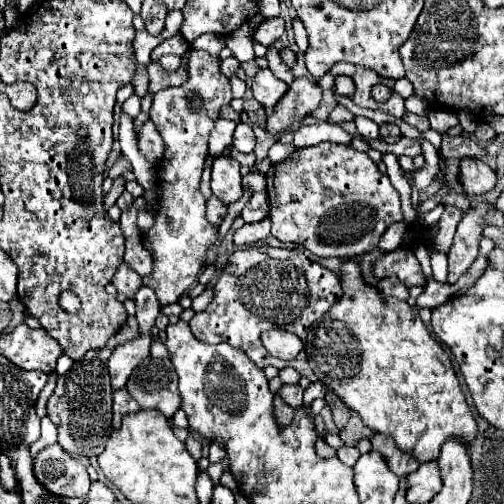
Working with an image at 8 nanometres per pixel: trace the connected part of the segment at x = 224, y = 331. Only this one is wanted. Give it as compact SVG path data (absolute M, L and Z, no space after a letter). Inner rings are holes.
M257 245L239 249L229 257L227 267L215 283L211 305L205 311L195 313L189 325L195 337L205 343L225 341L245 351L259 369L275 363L275 367L281 369L281 361L275 361L261 345L261 331L285 329L305 339L309 327L323 317L339 297L339 277L327 267L309 261L303 251Z

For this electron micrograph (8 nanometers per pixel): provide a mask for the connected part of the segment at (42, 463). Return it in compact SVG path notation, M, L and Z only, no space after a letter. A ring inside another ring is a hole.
M61 445L43 449L33 463L37 479L47 491L63 497L85 497L89 493L89 475L85 465L71 457Z

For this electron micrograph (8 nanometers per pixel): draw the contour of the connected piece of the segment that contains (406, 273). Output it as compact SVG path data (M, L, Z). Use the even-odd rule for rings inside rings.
M405 243L399 249L387 253L383 259L375 261L375 275L377 277L397 275L407 287L425 283L425 275L421 273L421 265L415 259L413 247L409 243Z

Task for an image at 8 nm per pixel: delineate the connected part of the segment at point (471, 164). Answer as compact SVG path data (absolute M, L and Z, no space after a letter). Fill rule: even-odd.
M467 157L461 161L461 183L467 191L467 195L485 195L495 187L495 171L473 157Z

